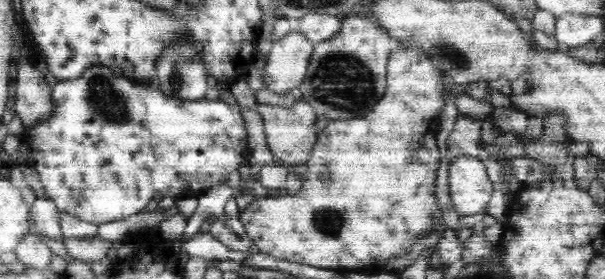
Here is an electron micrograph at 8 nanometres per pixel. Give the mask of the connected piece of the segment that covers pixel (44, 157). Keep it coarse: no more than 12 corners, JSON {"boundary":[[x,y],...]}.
{"boundary":[[91,67],[21,141],[98,226],[228,182],[237,107]]}

